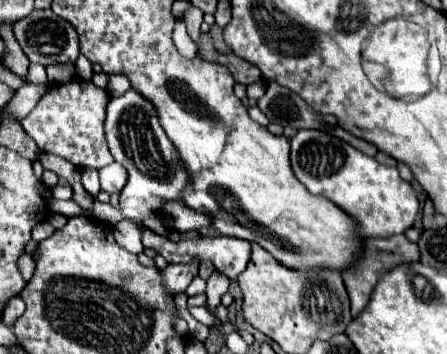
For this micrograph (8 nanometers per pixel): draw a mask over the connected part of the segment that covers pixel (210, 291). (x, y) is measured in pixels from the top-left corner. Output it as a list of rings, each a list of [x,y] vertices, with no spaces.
[[[212,273],[208,279],[208,287],[206,287],[206,297],[208,297],[208,311],[214,315],[216,307],[220,305],[220,297],[228,291],[228,277],[222,273]]]

